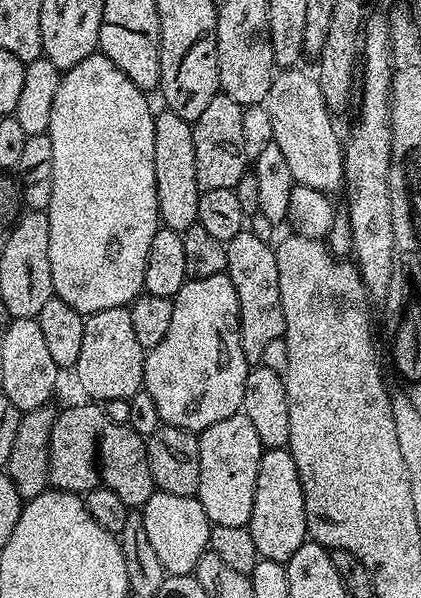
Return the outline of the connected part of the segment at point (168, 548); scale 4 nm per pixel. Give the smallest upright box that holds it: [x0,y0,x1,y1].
[142,491,213,576]

